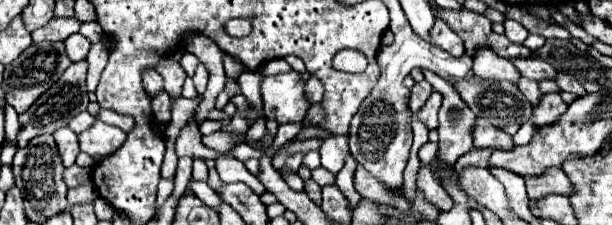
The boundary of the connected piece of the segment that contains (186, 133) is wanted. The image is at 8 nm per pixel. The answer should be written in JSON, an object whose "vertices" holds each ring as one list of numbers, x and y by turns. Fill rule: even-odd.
{"vertices":[[196,114,192,119,188,119,188,123,182,127,178,141,176,141,176,153,178,157,182,155,190,155,190,157,202,157,202,159,216,159,220,153,206,149,201,142,201,133,198,128,200,117]]}

